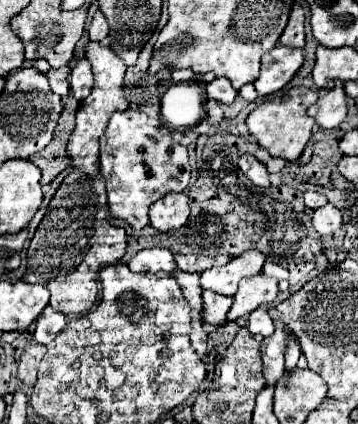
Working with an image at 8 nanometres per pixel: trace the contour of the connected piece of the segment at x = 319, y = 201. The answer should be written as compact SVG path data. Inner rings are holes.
M315 191L305 193L305 207L309 207L309 209L319 209L319 207L321 207L321 205L325 205L325 203L327 203L325 195L315 193Z

